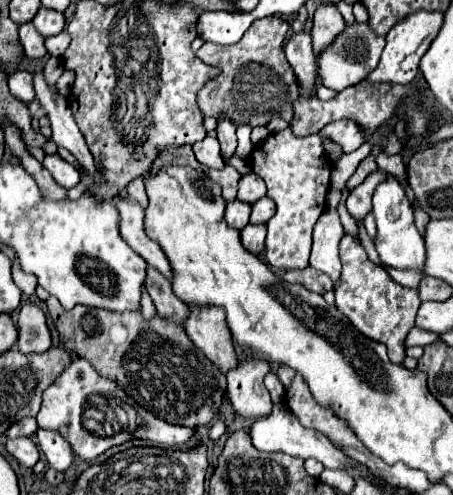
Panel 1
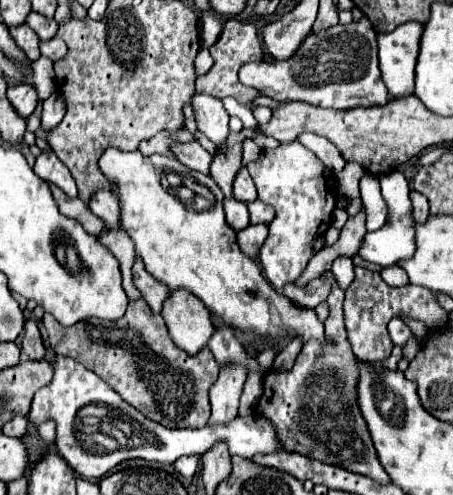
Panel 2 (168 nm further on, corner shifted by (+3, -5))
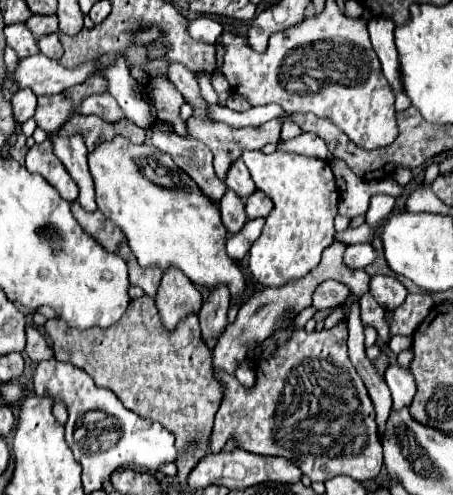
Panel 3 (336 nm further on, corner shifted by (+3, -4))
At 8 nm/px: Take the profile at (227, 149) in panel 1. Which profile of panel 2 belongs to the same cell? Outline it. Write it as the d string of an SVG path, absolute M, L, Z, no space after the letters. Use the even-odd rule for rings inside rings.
M195 93L191 99L191 107L195 113L197 129L215 145L225 143L225 137L229 135L229 115L223 109L223 103L215 97Z

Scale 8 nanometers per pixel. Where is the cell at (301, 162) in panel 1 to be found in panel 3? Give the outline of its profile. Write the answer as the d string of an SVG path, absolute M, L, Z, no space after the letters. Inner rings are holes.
M255 150L243 152L241 158L249 168L257 190L265 192L275 204L261 236L249 252L249 270L263 286L281 288L311 272L319 264L323 248L335 238L333 218L337 216L339 202L335 176L325 160L293 152L263 154L261 150Z

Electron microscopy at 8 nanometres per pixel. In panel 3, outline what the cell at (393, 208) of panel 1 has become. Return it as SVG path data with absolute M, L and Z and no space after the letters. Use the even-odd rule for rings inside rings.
M351 244L345 252L345 262L349 268L365 268L377 258L377 250L371 244Z

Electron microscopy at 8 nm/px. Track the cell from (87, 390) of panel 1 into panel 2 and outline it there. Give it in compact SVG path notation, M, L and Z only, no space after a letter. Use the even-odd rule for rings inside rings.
M55 357L51 365L55 371L53 379L35 393L29 417L33 425L41 425L45 419L53 419L57 423L55 445L63 459L83 479L101 479L109 469L129 459L171 465L185 455L205 455L219 441L227 443L231 455L245 459L251 459L257 453L281 451L273 425L259 415L237 417L231 423L207 425L201 429L167 429L125 403L117 391L71 357Z

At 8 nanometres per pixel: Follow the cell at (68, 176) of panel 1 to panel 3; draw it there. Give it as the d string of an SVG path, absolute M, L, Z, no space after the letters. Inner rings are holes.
M47 136L47 140L43 144L35 144L29 152L27 152L27 162L25 168L29 172L41 174L59 194L63 200L77 200L77 184L73 182L73 178L69 178L69 172L65 170L65 166L61 164L61 160L53 154L53 142L51 136Z

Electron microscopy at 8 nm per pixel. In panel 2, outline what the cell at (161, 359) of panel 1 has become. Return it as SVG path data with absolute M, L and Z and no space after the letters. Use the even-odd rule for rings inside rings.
M145 299L131 301L127 313L117 321L91 317L73 327L61 327L53 315L45 313L43 325L49 335L49 345L57 355L71 357L83 363L113 387L123 401L133 405L149 419L163 427L205 427L209 421L209 389L217 381L221 365L209 349L189 355L173 345L165 321L155 315Z

